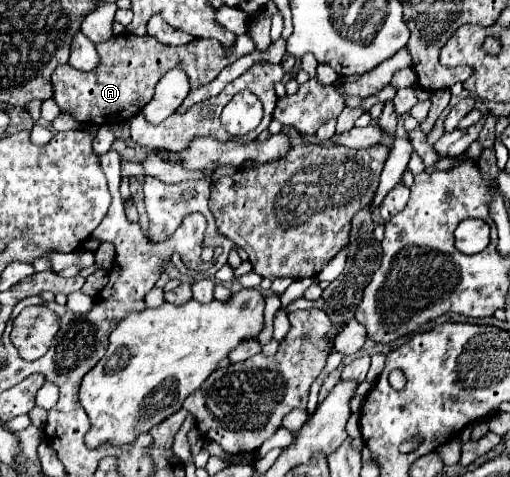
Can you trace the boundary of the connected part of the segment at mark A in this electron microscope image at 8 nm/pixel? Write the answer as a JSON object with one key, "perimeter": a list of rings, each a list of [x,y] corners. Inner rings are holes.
{"perimeter":[[[121,33],[119,37],[111,37],[97,45],[97,53],[101,55],[99,69],[91,73],[83,73],[71,69],[71,65],[59,65],[55,69],[51,82],[53,85],[53,98],[62,112],[71,114],[79,123],[85,125],[119,125],[121,121],[129,121],[139,113],[151,99],[157,81],[173,67],[181,67],[187,71],[191,89],[207,85],[223,71],[231,61],[237,57],[249,55],[255,49],[253,39],[245,33],[239,35],[235,41],[235,49],[231,49],[231,57],[223,57],[227,49],[219,49],[215,39],[193,39],[187,45],[163,45],[151,35],[131,35]]]}

